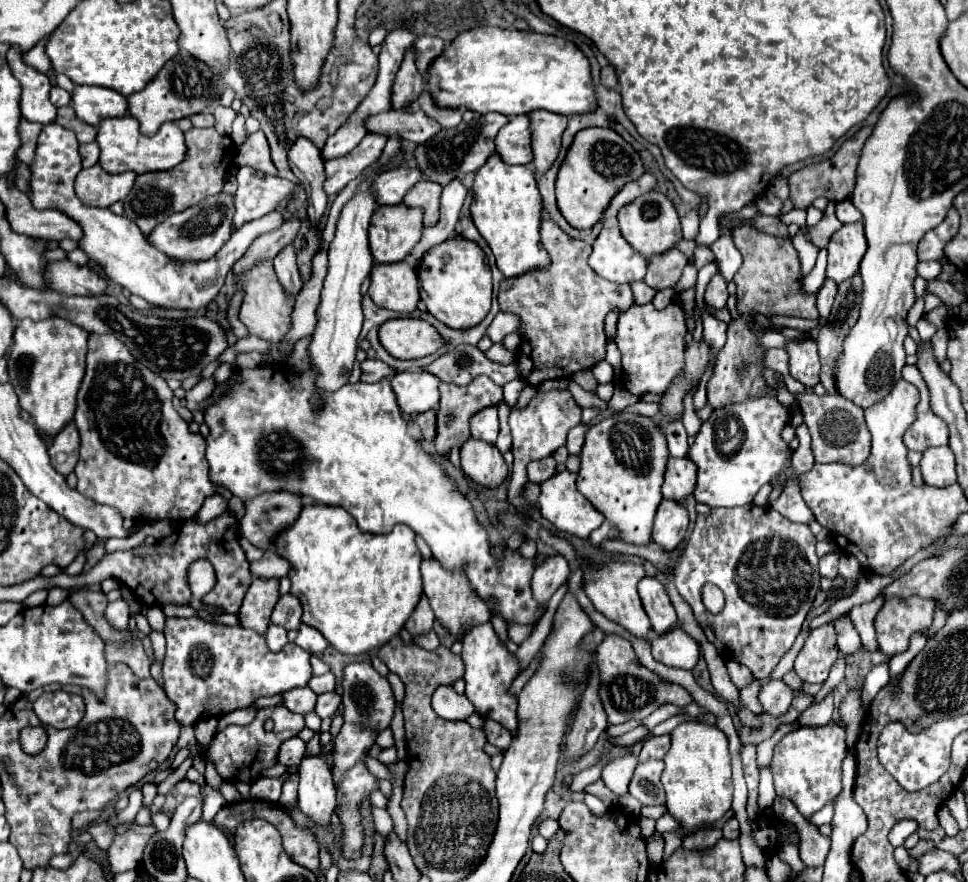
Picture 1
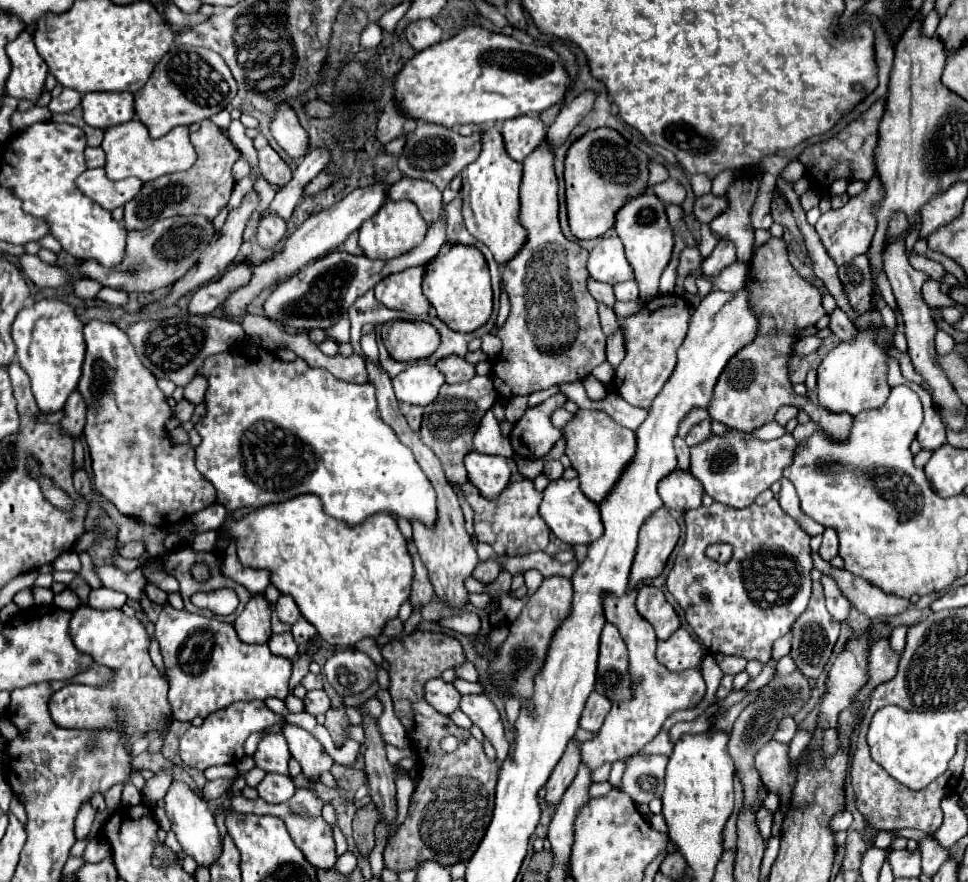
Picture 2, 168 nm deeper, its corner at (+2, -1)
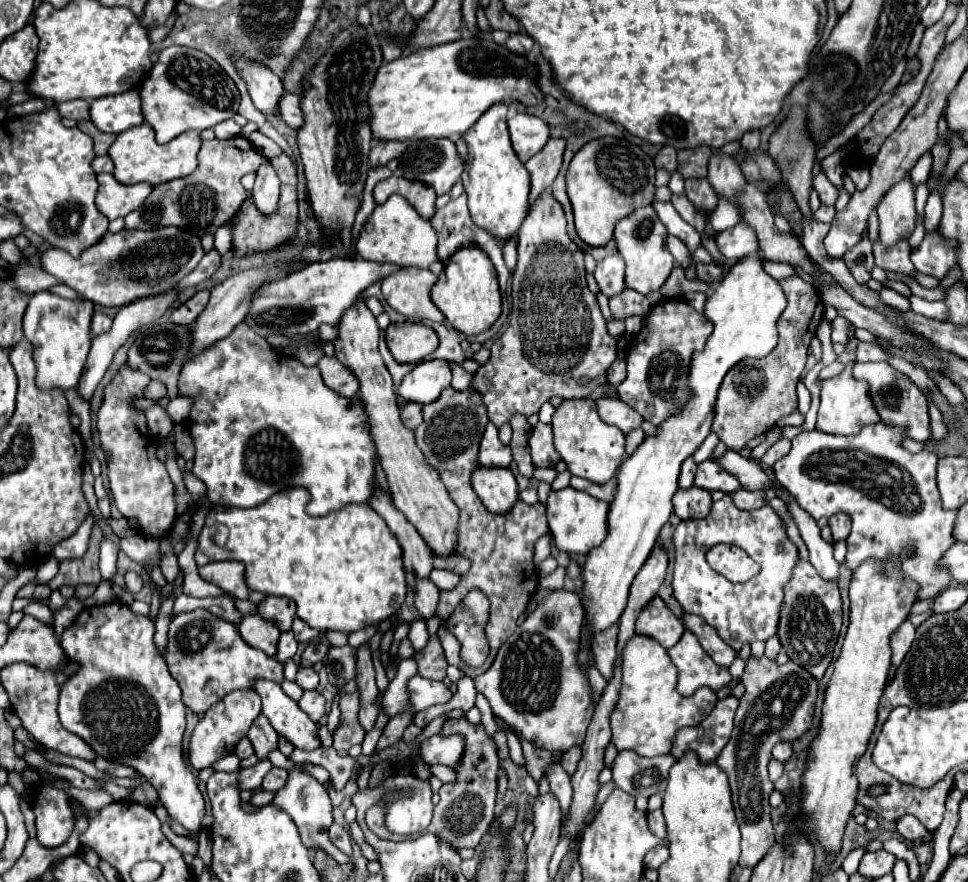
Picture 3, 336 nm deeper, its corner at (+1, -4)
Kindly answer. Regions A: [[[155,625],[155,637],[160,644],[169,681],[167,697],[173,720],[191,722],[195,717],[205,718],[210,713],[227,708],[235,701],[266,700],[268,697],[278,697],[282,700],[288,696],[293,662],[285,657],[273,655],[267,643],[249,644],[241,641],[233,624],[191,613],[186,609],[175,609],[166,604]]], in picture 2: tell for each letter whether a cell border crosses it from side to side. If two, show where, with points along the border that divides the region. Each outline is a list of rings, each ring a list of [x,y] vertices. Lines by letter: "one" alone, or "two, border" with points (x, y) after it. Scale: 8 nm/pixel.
A: one

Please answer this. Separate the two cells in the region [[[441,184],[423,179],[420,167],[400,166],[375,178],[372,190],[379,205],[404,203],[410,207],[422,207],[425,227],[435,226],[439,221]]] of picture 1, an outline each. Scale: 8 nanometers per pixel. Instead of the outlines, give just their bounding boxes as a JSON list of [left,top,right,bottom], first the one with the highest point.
[[372,166,423,205],[403,180,443,227]]

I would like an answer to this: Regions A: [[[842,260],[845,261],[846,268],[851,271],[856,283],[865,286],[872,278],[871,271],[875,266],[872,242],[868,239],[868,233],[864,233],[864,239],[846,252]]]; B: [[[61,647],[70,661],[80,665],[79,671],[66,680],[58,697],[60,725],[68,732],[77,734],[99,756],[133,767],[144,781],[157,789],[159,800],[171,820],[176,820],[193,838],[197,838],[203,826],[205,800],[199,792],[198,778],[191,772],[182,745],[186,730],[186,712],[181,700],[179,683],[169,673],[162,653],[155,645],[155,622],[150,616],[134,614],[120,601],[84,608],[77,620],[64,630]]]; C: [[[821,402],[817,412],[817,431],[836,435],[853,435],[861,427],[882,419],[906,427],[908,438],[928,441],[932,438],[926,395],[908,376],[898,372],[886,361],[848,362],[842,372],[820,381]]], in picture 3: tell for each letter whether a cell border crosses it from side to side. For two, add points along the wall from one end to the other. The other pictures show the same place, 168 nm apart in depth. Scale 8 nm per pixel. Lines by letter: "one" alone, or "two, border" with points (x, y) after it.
A: one
B: one
C: two, border (856, 362), (852, 373), (868, 384), (868, 394), (880, 418)

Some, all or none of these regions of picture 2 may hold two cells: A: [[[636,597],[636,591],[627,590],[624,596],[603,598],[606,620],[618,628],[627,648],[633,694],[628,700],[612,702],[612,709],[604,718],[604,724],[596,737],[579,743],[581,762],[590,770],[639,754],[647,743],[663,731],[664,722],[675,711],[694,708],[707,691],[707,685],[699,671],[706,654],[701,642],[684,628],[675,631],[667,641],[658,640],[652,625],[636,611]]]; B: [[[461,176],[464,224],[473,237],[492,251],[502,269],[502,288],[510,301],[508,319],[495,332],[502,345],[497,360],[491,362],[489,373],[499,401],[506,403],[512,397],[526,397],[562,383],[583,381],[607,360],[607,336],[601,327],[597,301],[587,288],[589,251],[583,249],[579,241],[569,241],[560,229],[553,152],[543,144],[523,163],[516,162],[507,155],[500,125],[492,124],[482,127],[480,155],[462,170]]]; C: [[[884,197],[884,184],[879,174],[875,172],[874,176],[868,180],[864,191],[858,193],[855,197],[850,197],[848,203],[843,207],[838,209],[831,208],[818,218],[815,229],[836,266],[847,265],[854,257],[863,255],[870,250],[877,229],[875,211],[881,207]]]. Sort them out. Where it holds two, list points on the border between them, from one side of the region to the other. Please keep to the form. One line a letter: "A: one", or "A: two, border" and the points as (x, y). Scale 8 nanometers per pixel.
A: two, border (658, 640), (656, 642), (655, 656), (668, 669), (674, 672), (693, 667), (698, 669)
B: two, border (523, 163), (518, 193), (519, 210), (517, 220), (525, 231), (526, 239), (502, 269)
C: one

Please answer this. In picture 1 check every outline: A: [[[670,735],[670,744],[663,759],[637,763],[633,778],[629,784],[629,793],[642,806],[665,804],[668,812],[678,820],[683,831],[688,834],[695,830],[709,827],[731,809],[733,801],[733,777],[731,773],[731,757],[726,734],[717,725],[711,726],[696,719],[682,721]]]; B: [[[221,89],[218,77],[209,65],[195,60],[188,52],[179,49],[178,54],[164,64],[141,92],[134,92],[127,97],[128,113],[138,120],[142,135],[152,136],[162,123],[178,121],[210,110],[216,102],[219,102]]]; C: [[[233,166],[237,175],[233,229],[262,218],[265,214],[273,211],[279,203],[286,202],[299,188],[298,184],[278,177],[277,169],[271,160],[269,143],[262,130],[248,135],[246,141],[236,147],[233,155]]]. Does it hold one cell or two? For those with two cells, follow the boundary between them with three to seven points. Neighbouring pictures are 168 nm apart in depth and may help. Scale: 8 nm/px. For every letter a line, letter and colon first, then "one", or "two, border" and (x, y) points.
A: two, border (663, 759), (664, 767), (660, 775), (660, 781), (664, 789), (665, 803)
B: one
C: two, border (235, 168), (247, 165), (277, 175)

